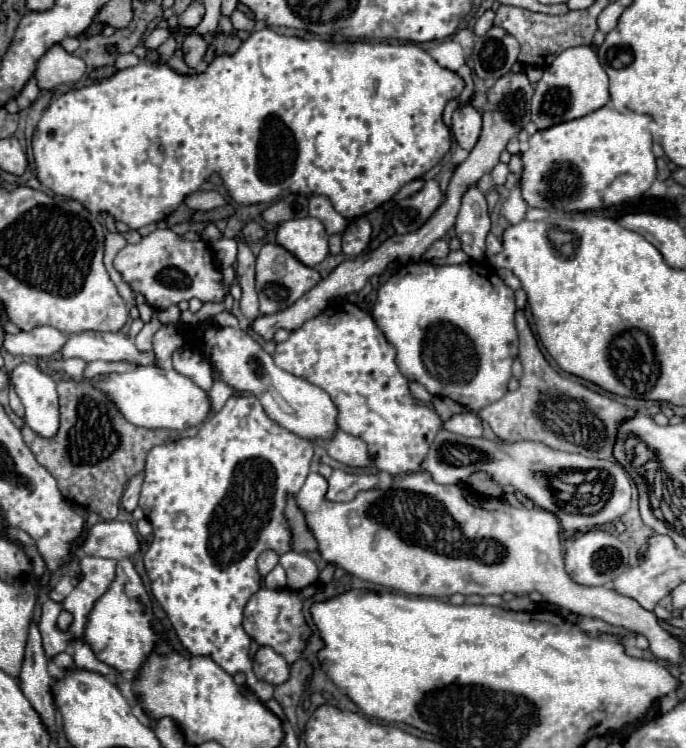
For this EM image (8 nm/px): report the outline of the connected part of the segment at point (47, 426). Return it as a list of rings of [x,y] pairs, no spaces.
[[[21,362],[11,376],[23,406],[25,424],[43,438],[55,438],[59,430],[59,396],[55,382],[35,366]]]

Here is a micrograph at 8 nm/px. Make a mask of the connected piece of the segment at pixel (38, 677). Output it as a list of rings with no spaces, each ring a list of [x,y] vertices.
[[[35,622],[29,626],[29,638],[25,648],[25,660],[19,676],[19,684],[27,700],[33,704],[33,708],[41,714],[45,726],[53,730],[53,714],[55,714],[55,702],[53,702],[53,678],[47,670],[47,656],[43,652],[41,632]]]

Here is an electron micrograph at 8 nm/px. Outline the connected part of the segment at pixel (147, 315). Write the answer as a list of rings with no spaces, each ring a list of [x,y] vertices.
[[[141,294],[136,296],[136,303],[137,308],[139,308],[139,314],[141,314],[141,320],[143,320],[143,322],[151,322],[151,318],[153,318],[153,308],[145,302],[145,298]]]

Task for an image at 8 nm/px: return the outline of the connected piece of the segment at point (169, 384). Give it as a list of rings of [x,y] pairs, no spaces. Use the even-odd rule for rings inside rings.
[[[137,366],[123,374],[109,374],[109,378],[97,382],[97,386],[117,404],[119,412],[131,424],[141,428],[185,430],[189,426],[199,426],[211,412],[209,394],[203,388],[179,372],[159,366]]]

